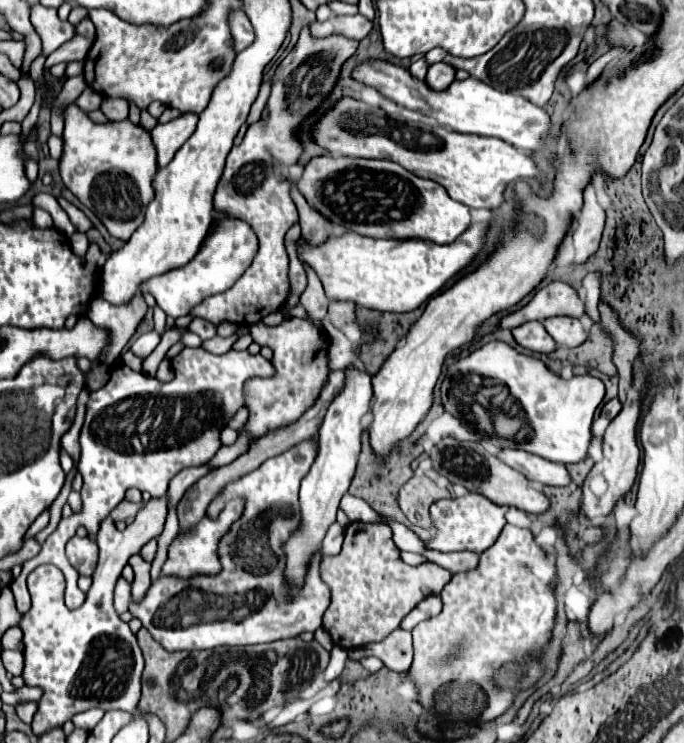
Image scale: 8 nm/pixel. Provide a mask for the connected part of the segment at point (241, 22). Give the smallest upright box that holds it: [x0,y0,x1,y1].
[229,12,253,52]

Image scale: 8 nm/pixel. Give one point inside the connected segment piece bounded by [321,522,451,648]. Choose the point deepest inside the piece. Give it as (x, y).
(371, 589)

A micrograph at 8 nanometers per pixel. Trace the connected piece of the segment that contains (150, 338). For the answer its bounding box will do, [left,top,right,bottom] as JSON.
[131,330,159,358]

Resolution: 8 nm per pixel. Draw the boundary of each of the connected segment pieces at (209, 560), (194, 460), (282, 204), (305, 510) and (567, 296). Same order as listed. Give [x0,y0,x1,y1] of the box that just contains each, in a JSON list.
[[161,500,243,578],[11,348,275,614],[193,26,357,324],[285,364,373,584],[499,282,587,328]]

